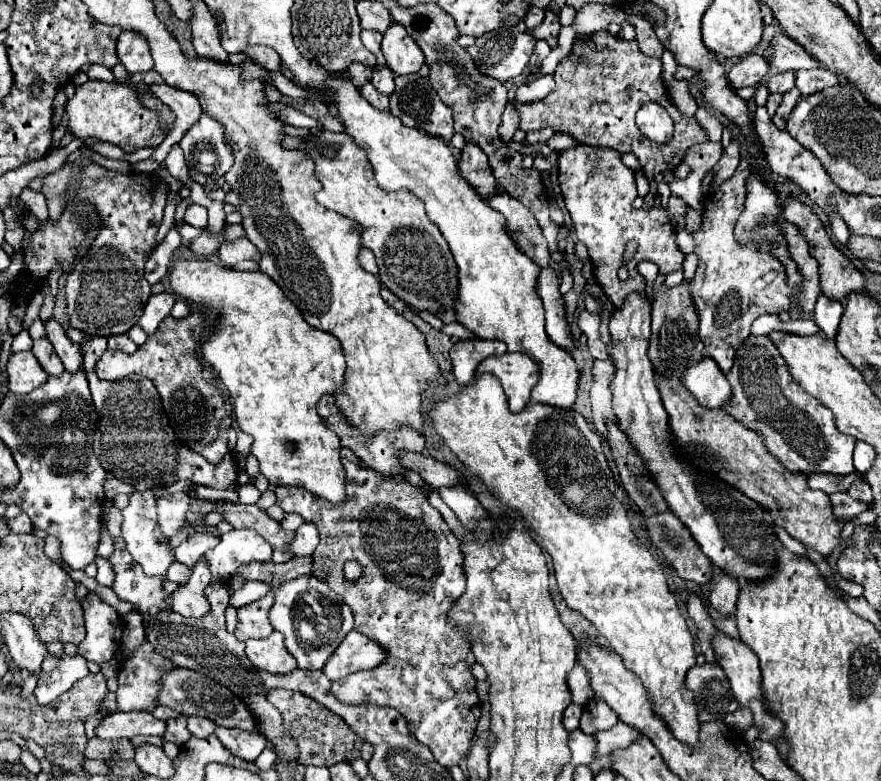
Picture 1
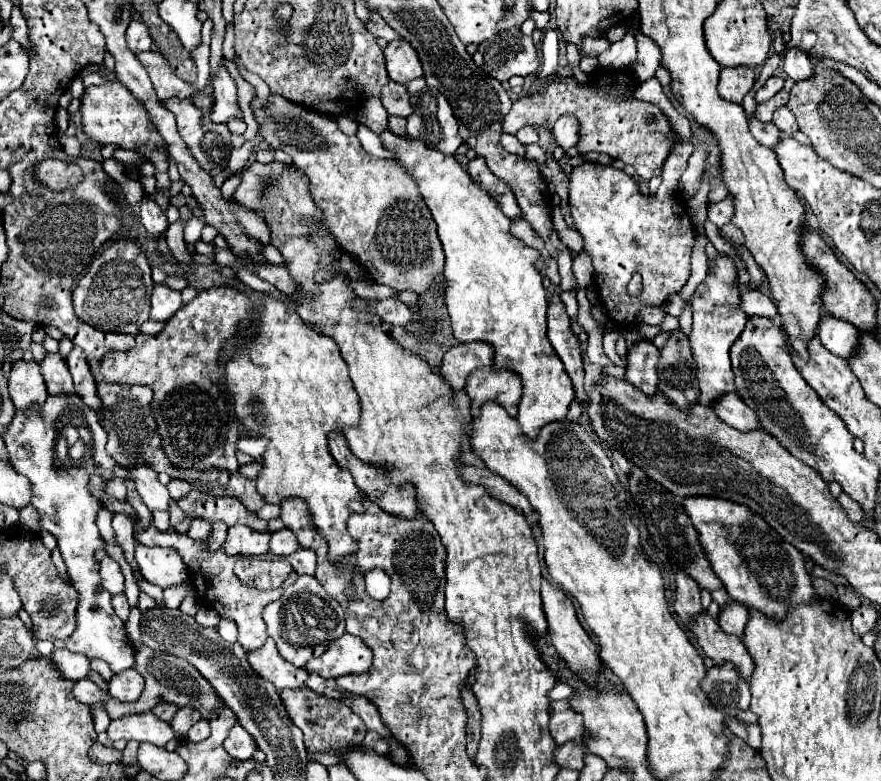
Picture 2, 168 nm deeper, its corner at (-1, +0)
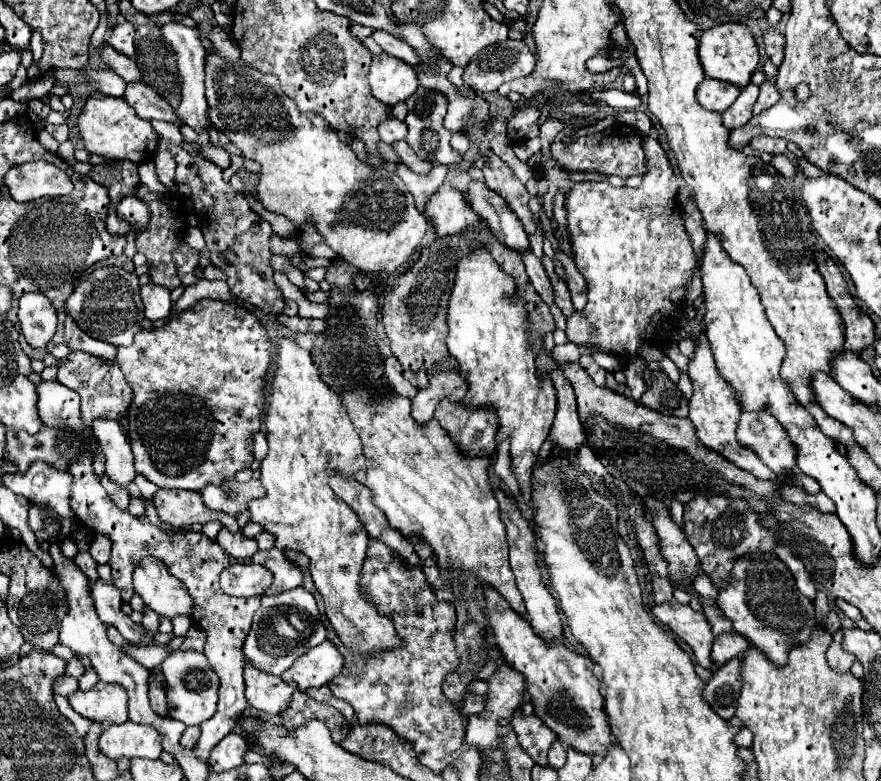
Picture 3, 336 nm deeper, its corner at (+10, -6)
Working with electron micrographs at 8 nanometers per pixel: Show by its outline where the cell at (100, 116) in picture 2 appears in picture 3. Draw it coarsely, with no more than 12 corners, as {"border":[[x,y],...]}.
{"border":[[88,96],[78,116],[84,148],[136,164],[160,140],[124,98]]}

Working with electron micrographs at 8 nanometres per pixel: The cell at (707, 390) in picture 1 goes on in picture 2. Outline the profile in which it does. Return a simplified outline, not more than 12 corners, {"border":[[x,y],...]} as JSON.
{"border":[[737,396],[715,402],[715,414],[739,432],[763,430],[755,412]]}

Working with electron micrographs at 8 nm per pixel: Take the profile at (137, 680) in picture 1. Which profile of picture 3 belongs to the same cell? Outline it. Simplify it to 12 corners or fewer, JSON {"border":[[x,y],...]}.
{"border":[[98,682],[68,702],[100,724],[128,720],[128,696],[116,684]]}

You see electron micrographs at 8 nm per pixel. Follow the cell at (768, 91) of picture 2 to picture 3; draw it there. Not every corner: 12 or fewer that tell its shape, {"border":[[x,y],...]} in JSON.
{"border":[[748,84],[736,102],[722,112],[728,130],[744,126],[752,118],[760,88]]}

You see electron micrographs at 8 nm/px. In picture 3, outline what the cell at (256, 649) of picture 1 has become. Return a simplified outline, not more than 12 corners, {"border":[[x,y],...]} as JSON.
{"border":[[244,666],[248,704],[280,714],[296,684]]}

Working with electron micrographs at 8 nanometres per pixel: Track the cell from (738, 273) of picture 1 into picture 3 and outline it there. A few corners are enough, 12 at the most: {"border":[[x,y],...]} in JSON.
{"border":[[696,338],[688,374],[700,442],[756,478],[776,474],[736,440],[742,410]]}

